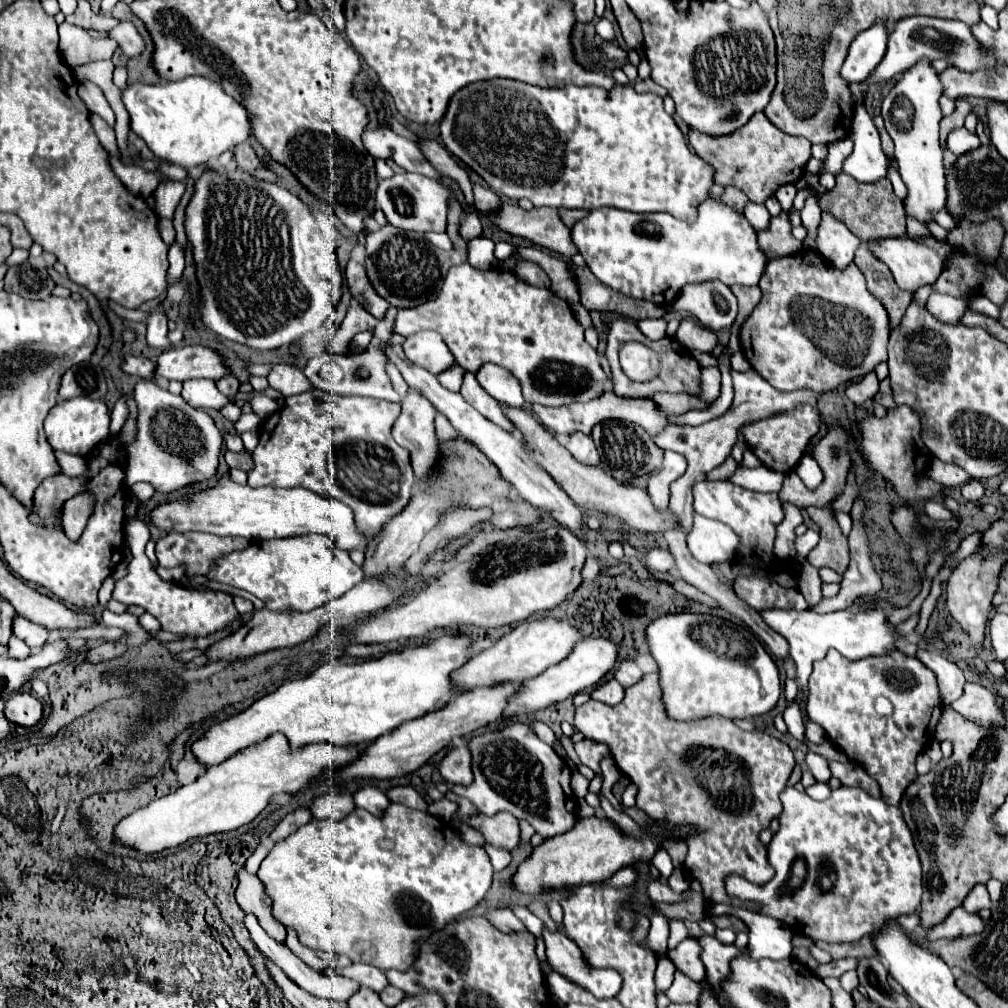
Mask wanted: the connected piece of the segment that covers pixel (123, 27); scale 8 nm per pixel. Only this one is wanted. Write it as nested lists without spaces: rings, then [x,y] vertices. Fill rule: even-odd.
[[[122,22],[120,26],[116,26],[114,30],[108,32],[122,48],[122,52],[128,56],[128,58],[136,58],[144,52],[146,44],[142,40],[142,36],[138,34],[136,26],[132,22]]]

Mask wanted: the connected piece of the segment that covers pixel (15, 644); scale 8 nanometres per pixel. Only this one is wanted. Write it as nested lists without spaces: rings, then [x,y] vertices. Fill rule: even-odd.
[[[16,636],[10,638],[10,650],[8,650],[8,656],[14,656],[14,658],[26,658],[30,656],[30,648]]]

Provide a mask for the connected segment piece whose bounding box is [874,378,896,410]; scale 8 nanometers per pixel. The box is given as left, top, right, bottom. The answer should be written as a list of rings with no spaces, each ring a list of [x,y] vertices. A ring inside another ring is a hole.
[[[888,378],[880,382],[880,390],[878,390],[878,394],[874,396],[874,400],[876,400],[878,404],[882,404],[886,410],[892,410],[892,408],[896,406],[894,400],[892,400],[892,396],[890,396],[890,380],[888,380]]]

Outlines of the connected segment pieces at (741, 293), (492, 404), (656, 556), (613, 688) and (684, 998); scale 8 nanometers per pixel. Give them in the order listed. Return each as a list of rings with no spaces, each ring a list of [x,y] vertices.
[[[732,286],[732,292],[738,300],[738,324],[744,324],[744,320],[750,316],[750,312],[756,308],[756,304],[760,302],[760,288],[742,288],[742,286]]]
[[[466,372],[460,394],[462,394],[462,398],[464,398],[468,404],[472,404],[482,416],[486,416],[488,420],[492,420],[492,422],[498,424],[498,426],[504,426],[508,432],[518,434],[518,430],[516,430],[516,428],[510,428],[510,422],[502,416],[500,404],[478,384],[478,380],[476,380],[476,376],[474,376],[472,372]]]
[[[654,548],[646,554],[646,564],[652,570],[658,572],[670,572],[675,568],[672,555],[662,548]]]
[[[610,680],[610,682],[602,684],[602,686],[598,686],[590,696],[594,700],[598,700],[598,702],[608,704],[608,706],[616,706],[624,698],[624,686],[618,680]]]
[[[680,970],[674,974],[674,984],[668,988],[670,1002],[698,1002],[700,990],[710,990],[710,984],[694,984],[694,980],[686,978]]]

